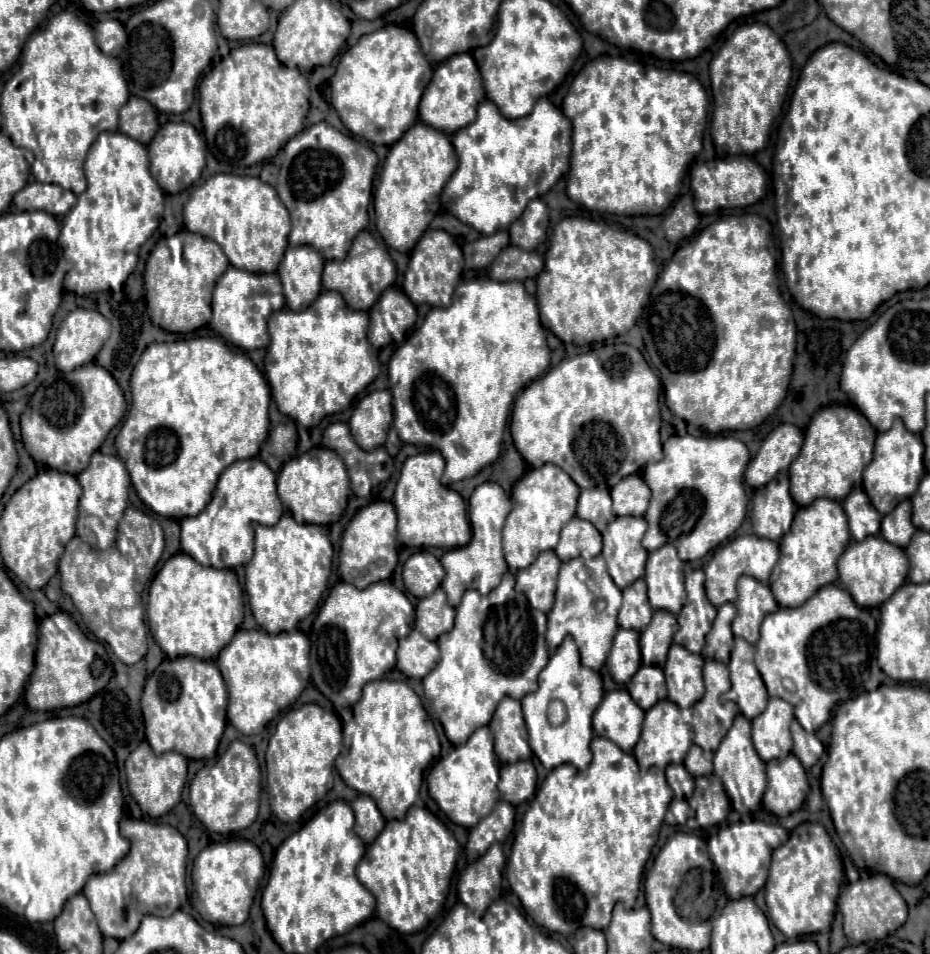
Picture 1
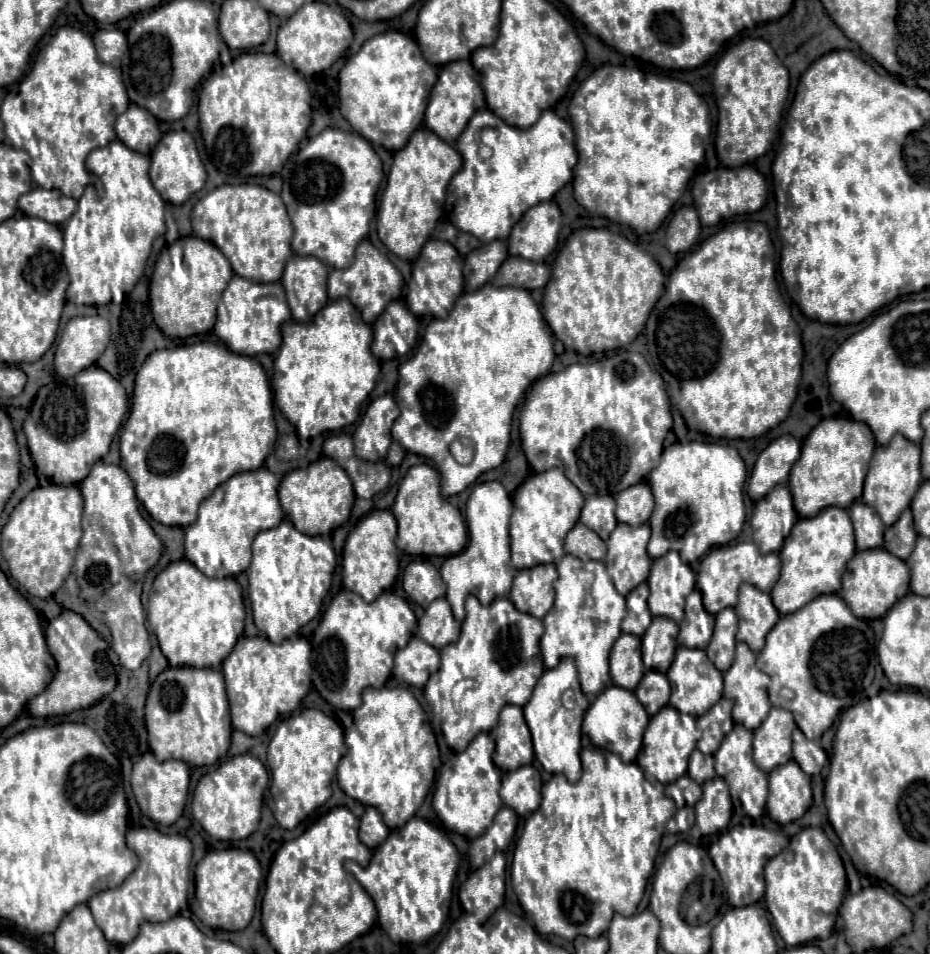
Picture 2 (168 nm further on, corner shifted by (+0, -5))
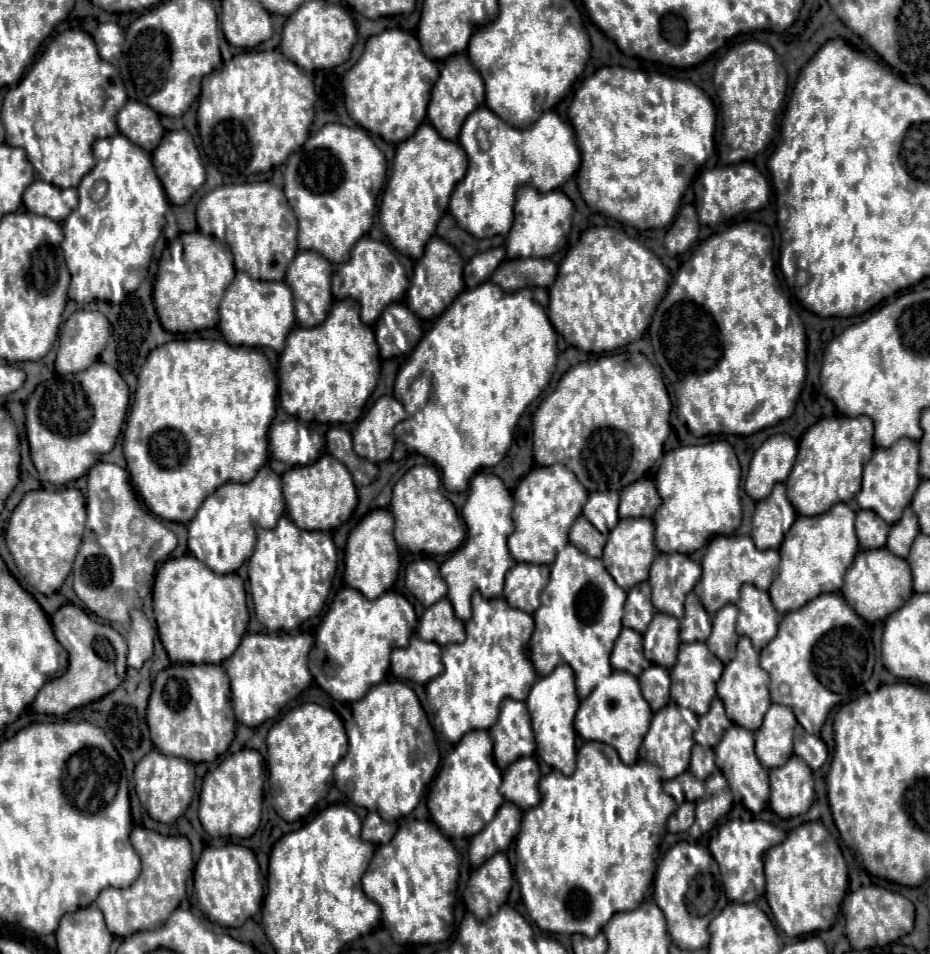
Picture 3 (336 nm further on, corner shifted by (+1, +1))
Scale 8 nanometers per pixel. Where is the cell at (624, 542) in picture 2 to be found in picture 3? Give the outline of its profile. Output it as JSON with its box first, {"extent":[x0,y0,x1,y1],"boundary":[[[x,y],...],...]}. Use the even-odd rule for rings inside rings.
{"extent":[601,517,655,591],"boundary":[[[639,517],[639,519],[621,519],[617,523],[617,527],[611,531],[601,559],[603,559],[605,569],[617,581],[617,585],[621,585],[625,591],[631,589],[633,585],[641,583],[641,581],[647,581],[651,563],[655,559],[655,541],[653,541],[653,535],[655,535],[655,525],[653,525],[651,519],[645,519],[645,517]]]}

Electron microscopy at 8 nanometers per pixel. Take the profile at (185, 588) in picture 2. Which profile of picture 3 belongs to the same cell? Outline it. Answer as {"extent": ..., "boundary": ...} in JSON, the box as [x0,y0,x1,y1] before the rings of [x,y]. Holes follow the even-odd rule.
{"extent":[153,555,249,663],"boundary":[[[193,555],[169,559],[159,567],[153,607],[159,637],[171,663],[221,663],[229,659],[249,623],[243,579],[237,573],[213,573]]]}

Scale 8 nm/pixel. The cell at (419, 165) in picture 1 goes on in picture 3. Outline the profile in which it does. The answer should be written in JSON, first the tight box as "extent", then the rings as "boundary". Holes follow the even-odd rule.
{"extent":[379,123,467,259],"boundary":[[[423,123],[413,137],[397,145],[397,153],[393,159],[393,171],[389,177],[389,183],[383,191],[379,219],[383,225],[383,231],[387,236],[391,247],[398,253],[403,253],[411,259],[421,259],[421,253],[427,245],[427,241],[435,235],[435,227],[441,219],[441,215],[447,211],[451,191],[455,185],[465,177],[467,173],[467,155],[455,141],[445,141],[429,123]]]}

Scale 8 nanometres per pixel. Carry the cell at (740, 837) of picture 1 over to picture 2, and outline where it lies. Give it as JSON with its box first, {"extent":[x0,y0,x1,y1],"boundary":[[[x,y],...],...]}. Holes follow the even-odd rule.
{"extent":[708,825,788,907],"boundary":[[[736,825],[720,835],[720,841],[712,844],[708,854],[718,870],[725,885],[728,901],[733,907],[752,905],[764,895],[764,865],[768,859],[778,855],[782,847],[786,847],[788,839],[770,831],[762,825]]]}

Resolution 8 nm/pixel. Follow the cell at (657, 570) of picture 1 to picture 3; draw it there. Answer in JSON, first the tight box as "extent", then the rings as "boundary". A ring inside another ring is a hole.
{"extent":[649,553,701,617],"boundary":[[[661,553],[651,565],[649,585],[653,589],[653,607],[661,613],[683,617],[685,595],[701,577],[701,565],[681,553]]]}

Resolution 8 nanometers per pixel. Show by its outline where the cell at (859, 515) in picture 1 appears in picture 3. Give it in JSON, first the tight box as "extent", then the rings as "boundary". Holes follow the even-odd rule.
{"extent":[855,509,889,549],"boundary":[[[859,509],[855,527],[857,527],[857,537],[859,537],[861,549],[885,547],[885,541],[889,535],[889,525],[885,521],[881,521],[881,517],[877,517],[873,511]]]}

